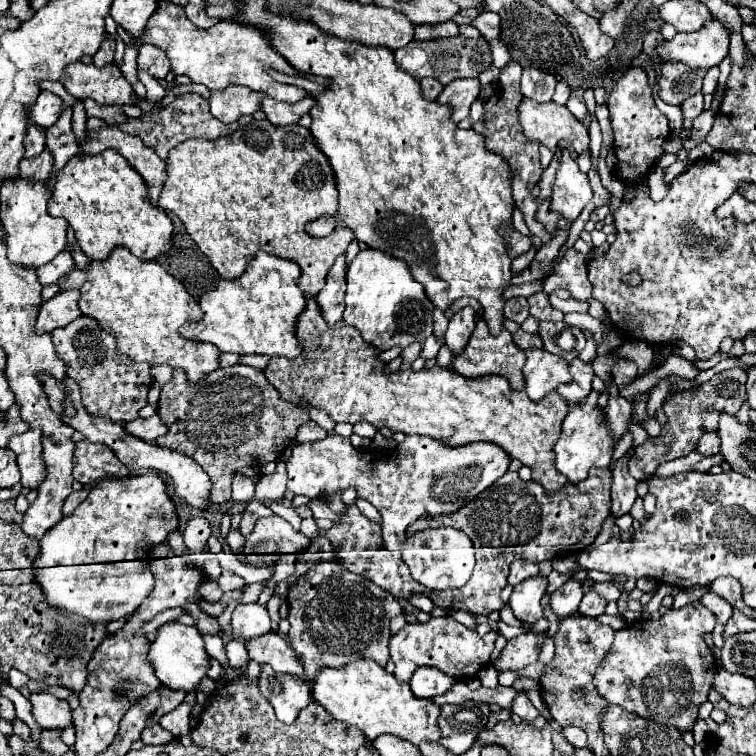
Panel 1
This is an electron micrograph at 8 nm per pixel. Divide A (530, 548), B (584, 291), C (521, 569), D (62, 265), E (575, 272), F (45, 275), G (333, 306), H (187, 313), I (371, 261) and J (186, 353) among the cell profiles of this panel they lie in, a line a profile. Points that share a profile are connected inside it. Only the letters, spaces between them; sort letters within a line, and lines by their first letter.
A
B E
C
D F
G
H J
I

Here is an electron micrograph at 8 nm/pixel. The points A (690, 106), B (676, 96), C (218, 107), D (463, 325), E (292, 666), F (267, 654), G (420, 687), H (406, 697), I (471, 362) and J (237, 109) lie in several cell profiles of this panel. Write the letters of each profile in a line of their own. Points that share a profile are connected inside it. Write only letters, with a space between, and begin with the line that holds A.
A
B
C J
D
E F
G
H
I

